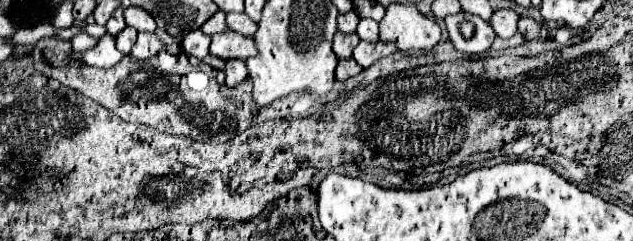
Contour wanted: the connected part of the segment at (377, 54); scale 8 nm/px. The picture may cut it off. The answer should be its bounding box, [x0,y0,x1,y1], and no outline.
[353,41,397,69]

